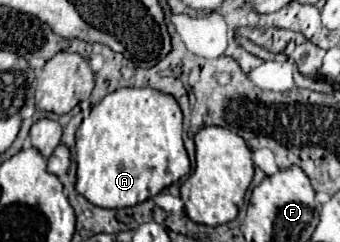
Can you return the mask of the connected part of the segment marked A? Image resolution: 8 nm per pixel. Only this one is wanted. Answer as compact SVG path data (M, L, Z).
M128 87L108 93L100 103L92 107L90 115L80 123L76 131L76 163L76 189L96 207L132 207L158 195L164 187L180 181L190 171L190 159L182 141L182 111L178 101L172 95L152 87Z

